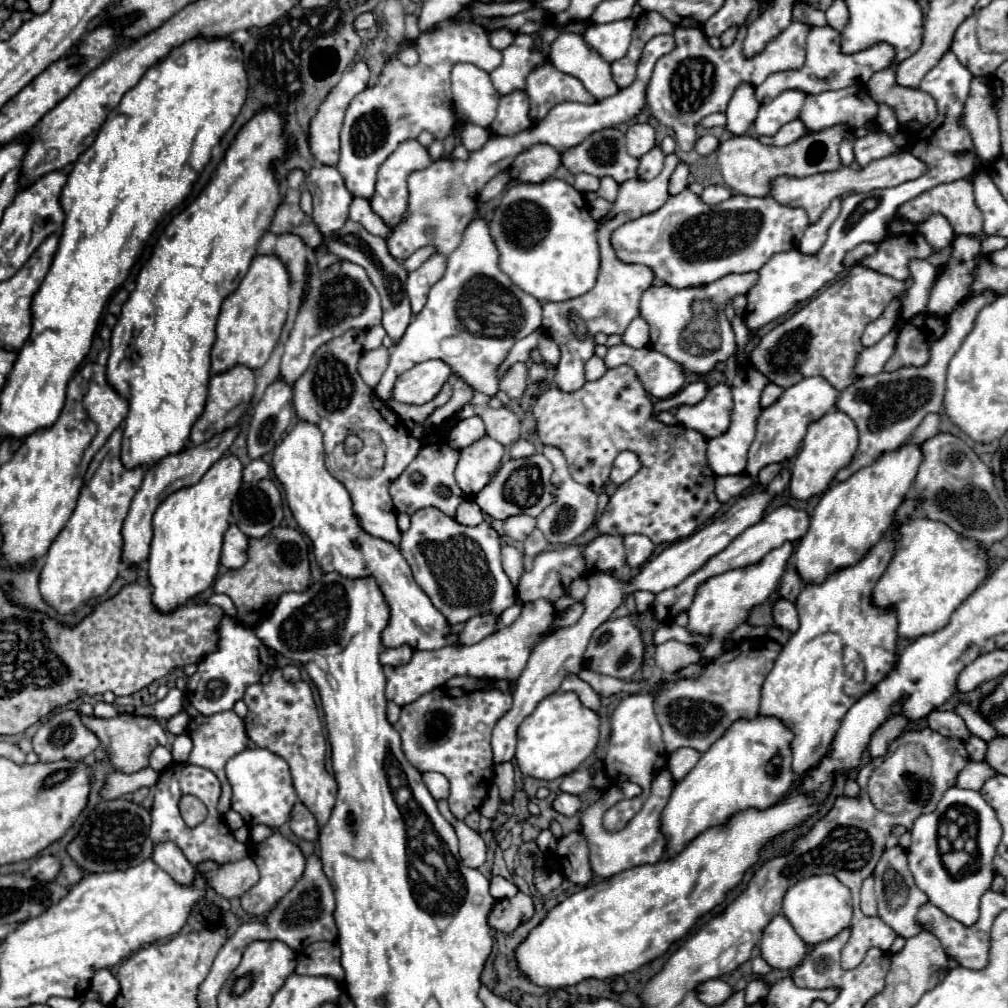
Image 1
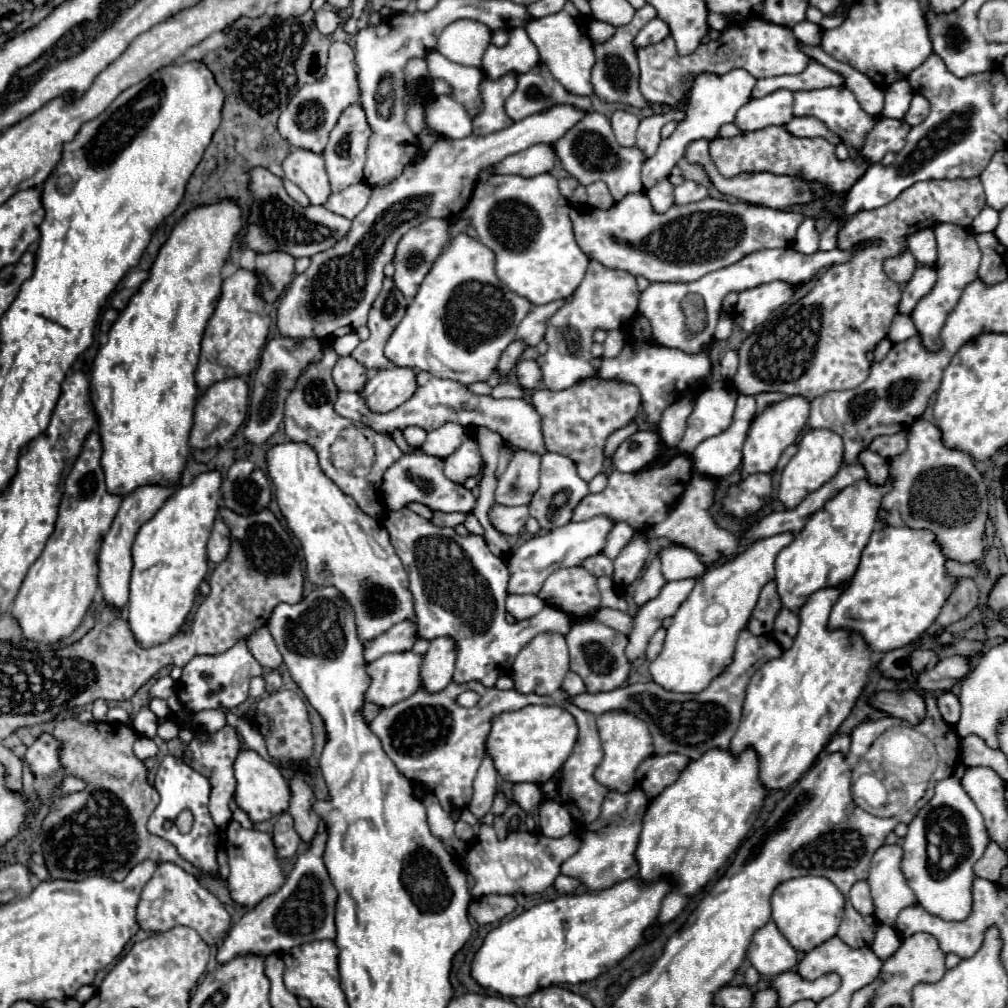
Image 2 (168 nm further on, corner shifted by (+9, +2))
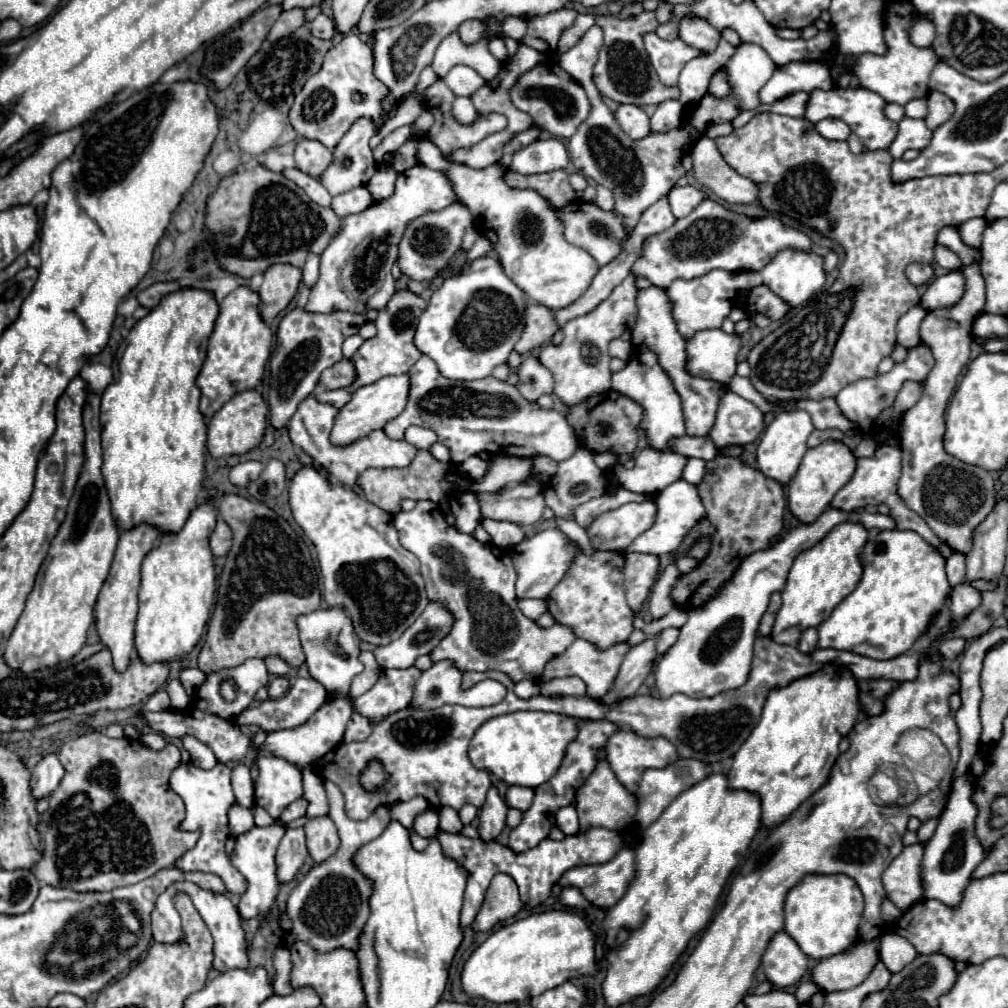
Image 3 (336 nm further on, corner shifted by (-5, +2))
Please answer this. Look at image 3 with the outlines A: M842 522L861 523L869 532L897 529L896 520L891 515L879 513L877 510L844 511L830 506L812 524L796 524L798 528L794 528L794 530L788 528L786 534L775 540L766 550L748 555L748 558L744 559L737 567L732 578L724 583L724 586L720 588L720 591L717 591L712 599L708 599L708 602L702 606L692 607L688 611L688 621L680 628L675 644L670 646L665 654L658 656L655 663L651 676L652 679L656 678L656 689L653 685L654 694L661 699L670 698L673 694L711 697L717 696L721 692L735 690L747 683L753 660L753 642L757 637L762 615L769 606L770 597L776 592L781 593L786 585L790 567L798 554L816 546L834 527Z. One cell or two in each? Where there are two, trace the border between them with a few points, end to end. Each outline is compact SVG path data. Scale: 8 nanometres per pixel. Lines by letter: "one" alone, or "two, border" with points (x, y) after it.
A: one

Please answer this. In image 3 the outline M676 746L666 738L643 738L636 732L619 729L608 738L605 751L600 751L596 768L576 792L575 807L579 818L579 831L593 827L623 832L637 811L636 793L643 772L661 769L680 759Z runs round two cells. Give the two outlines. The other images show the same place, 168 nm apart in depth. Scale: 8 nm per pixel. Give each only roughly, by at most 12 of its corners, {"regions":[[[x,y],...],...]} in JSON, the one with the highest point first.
{"regions":[[[619,729],[605,756],[618,782],[636,795],[645,770],[681,757],[666,738]],[[600,751],[576,792],[579,831],[623,832],[637,811]]]}

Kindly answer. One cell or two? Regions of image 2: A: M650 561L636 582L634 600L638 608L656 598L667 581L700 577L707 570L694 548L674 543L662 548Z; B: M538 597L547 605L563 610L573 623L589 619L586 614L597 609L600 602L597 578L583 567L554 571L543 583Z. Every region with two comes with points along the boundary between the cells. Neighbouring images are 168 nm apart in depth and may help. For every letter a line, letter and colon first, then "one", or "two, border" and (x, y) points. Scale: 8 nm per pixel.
A: two, border (658, 556), (661, 575), (666, 581)
B: one

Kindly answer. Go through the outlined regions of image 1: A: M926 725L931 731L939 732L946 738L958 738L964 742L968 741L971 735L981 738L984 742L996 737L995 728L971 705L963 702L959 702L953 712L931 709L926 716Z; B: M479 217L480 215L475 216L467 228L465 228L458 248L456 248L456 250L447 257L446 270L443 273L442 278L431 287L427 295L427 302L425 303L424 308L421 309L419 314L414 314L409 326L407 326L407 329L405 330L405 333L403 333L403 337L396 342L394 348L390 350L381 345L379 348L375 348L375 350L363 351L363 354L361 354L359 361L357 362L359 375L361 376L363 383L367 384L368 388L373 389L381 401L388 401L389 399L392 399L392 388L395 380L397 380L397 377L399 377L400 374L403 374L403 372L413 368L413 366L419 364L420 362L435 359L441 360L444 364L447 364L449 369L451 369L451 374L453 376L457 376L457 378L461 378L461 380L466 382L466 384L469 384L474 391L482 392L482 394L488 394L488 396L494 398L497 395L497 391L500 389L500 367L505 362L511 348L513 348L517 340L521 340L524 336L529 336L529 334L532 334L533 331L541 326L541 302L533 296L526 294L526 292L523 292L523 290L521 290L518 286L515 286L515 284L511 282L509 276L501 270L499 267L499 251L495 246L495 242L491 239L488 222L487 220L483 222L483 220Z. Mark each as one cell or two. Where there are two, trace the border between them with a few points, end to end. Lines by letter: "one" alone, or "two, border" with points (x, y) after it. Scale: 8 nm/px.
A: two, border (953, 711), (964, 721), (966, 728), (971, 734)
B: two, border (391, 350), (389, 352), (388, 364), (374, 389)

